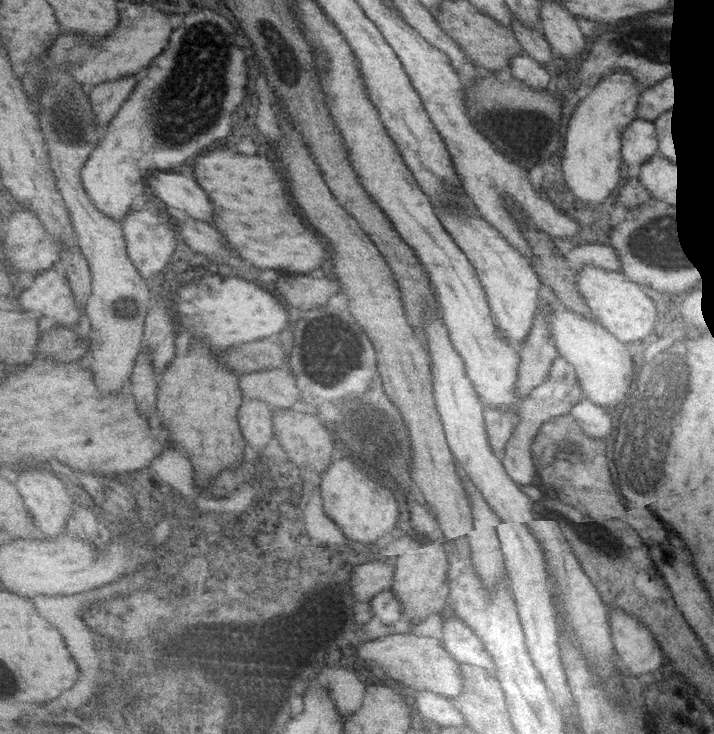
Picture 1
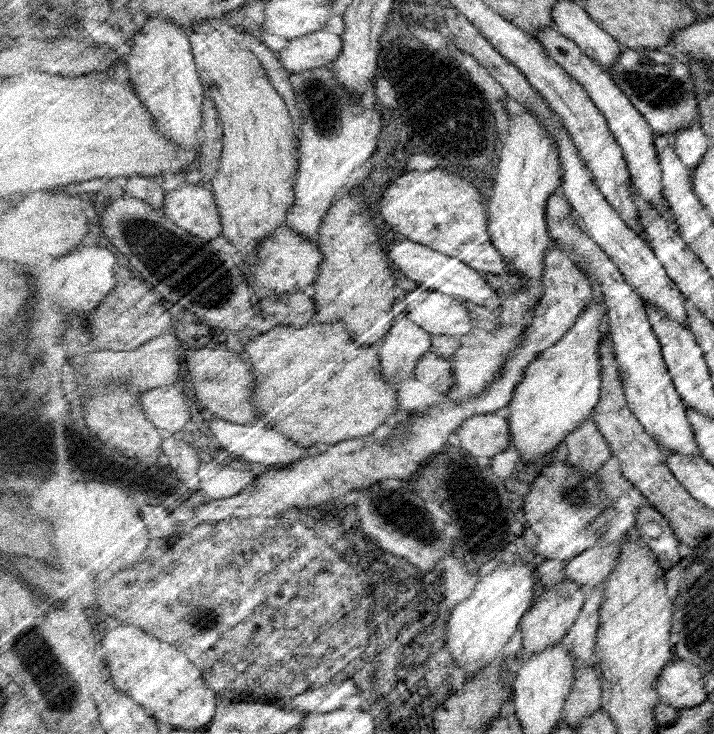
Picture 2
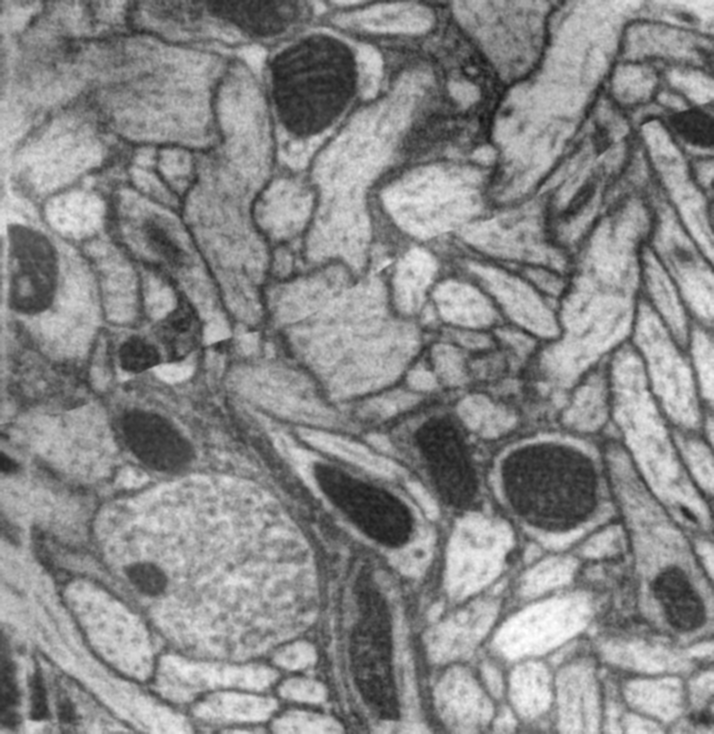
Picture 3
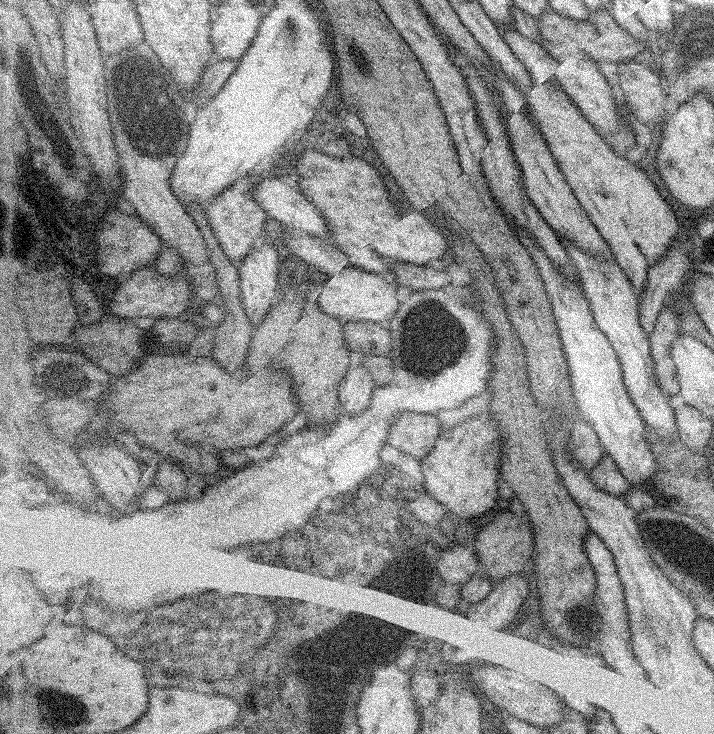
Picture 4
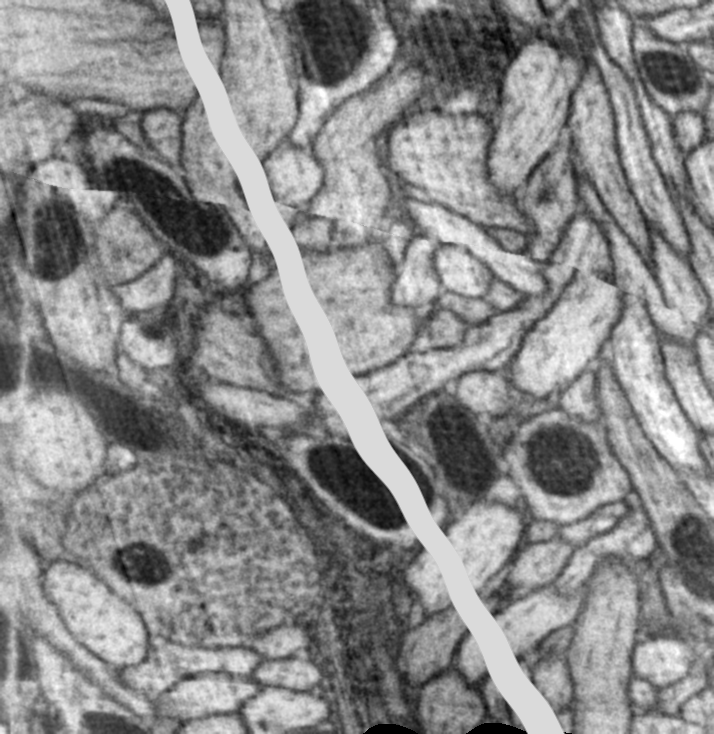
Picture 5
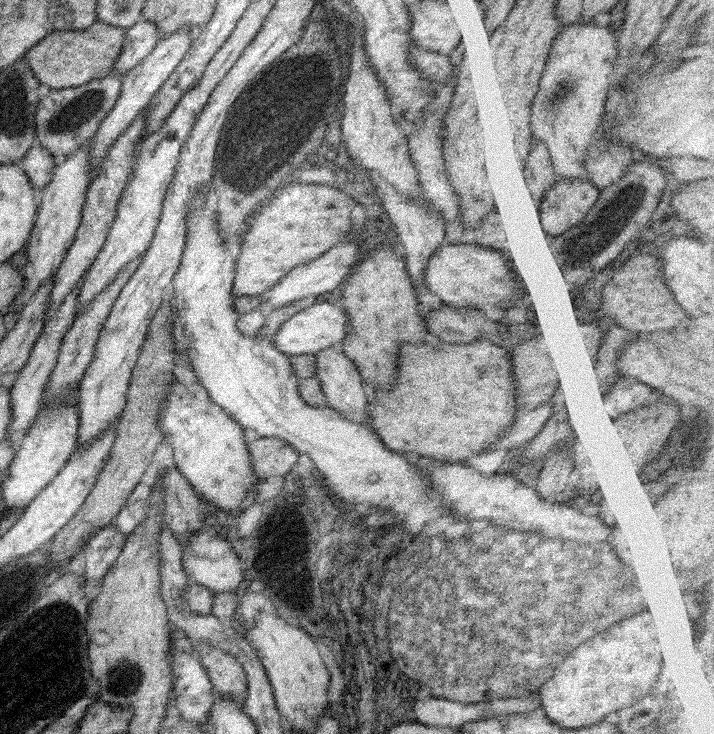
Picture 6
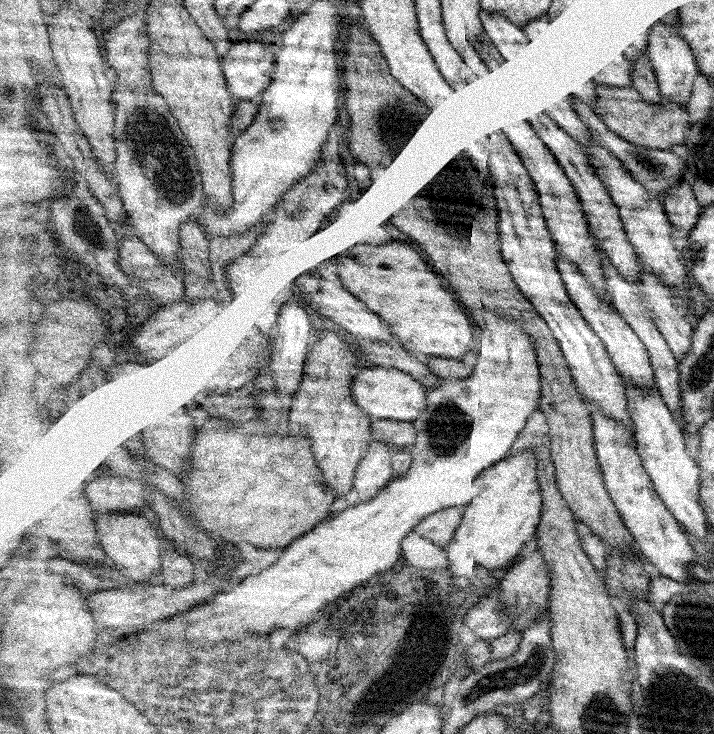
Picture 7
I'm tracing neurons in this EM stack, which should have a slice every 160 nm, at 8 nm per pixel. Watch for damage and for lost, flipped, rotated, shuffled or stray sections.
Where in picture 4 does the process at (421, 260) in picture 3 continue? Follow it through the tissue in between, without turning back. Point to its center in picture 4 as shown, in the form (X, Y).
(357, 390)

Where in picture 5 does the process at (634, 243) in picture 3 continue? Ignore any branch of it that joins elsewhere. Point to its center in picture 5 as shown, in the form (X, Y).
(558, 351)

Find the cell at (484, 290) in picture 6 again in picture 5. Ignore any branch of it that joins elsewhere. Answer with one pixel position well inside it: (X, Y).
(294, 175)

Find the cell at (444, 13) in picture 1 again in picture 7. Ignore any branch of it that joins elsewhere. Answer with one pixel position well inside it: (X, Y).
(626, 112)

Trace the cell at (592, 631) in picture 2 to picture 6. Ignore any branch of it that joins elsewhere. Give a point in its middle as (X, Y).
(192, 694)

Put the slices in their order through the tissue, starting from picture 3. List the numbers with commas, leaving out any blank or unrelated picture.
3, 5, 2, 6, 7, 4, 1

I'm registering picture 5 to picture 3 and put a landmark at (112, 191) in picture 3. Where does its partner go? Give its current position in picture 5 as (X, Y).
(110, 152)

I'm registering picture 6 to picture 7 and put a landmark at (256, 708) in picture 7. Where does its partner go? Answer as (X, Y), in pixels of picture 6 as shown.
(457, 638)

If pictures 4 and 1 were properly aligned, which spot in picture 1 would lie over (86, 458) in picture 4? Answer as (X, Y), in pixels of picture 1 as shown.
(6, 461)

